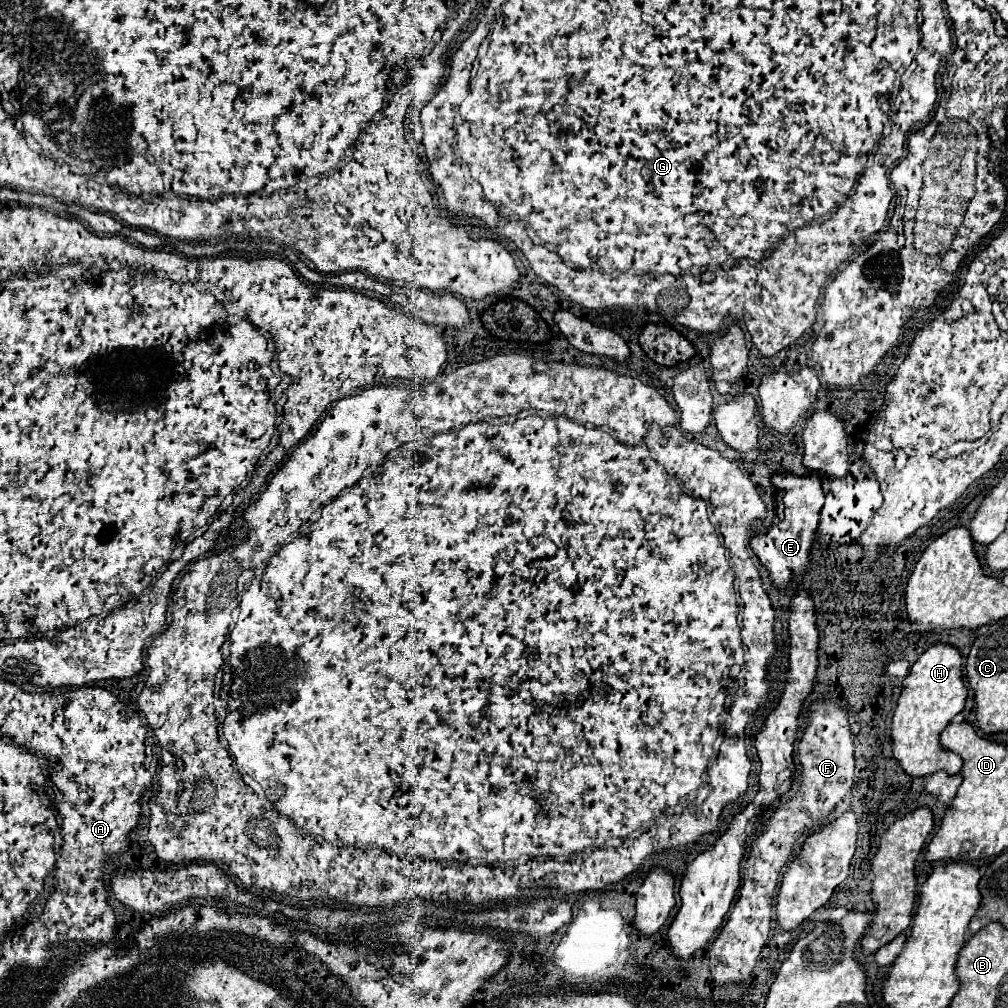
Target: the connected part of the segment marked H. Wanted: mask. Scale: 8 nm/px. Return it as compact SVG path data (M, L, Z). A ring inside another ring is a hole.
M937 643L915 661L909 675L903 679L903 691L893 715L891 737L893 755L911 777L923 777L941 769L953 775L963 767L961 757L947 751L939 741L941 731L959 711L963 711L969 695L963 661L965 659L957 647L949 643Z

